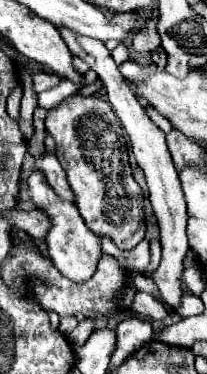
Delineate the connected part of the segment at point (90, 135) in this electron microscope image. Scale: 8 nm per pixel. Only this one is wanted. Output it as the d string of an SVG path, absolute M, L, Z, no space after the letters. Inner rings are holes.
M68 97L50 109L46 129L56 141L56 157L68 175L74 203L88 229L108 235L122 251L134 249L146 233L146 225L142 225L144 195L132 177L126 133L110 103L100 97Z

